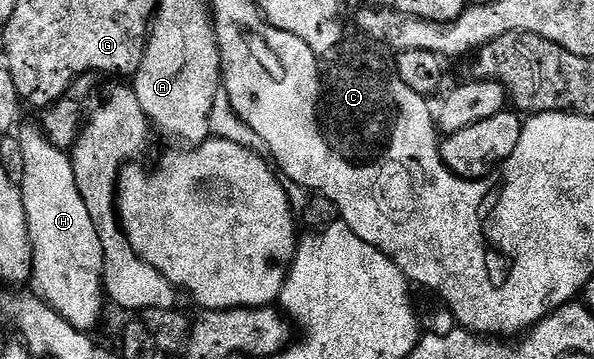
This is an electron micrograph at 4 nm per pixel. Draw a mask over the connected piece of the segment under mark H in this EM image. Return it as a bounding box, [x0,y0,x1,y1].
[17,125,105,332]

